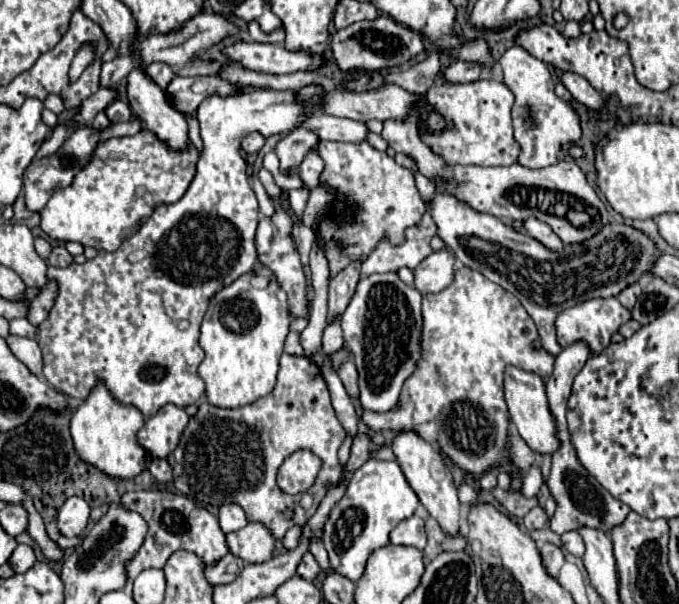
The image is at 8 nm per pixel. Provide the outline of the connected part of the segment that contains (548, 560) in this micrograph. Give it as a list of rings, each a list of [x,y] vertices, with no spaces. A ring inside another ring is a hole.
[[[544,544],[542,548],[540,548],[540,554],[542,554],[542,560],[544,560],[544,566],[546,566],[546,570],[550,572],[550,576],[558,576],[558,570],[562,568],[562,564],[566,562],[564,560],[564,554],[562,554],[562,550],[556,546],[556,544]]]

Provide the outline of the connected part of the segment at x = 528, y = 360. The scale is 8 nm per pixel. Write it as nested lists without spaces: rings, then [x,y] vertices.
[[[460,268],[454,276],[454,282],[438,294],[424,294],[422,298],[422,344],[424,344],[424,360],[420,360],[420,368],[416,368],[416,376],[406,380],[408,384],[400,394],[400,410],[396,412],[362,412],[364,424],[374,432],[382,430],[416,430],[424,440],[438,442],[440,448],[448,454],[448,458],[472,476],[480,476],[484,470],[500,464],[506,472],[514,472],[510,464],[506,464],[506,434],[508,434],[508,408],[504,402],[504,368],[508,364],[518,366],[522,370],[538,374],[542,380],[548,380],[554,368],[554,358],[544,350],[534,350],[532,342],[538,338],[538,330],[534,320],[528,316],[520,300],[512,296],[508,290],[500,288],[484,274],[472,268]]]

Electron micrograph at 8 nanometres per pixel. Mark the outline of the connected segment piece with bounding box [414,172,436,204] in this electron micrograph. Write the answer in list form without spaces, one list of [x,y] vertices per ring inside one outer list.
[[[414,174],[416,176],[416,186],[418,186],[418,190],[420,190],[420,196],[422,196],[422,200],[426,202],[426,204],[430,204],[432,200],[434,200],[434,194],[436,194],[436,186],[426,178],[426,176],[422,176],[422,174]]]

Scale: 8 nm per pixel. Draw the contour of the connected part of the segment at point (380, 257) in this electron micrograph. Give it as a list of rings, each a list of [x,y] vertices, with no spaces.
[[[426,212],[422,222],[416,228],[408,228],[404,246],[390,246],[386,240],[364,260],[360,278],[366,278],[376,272],[396,272],[404,266],[414,270],[430,252],[430,241],[436,235],[437,227],[431,215]]]

